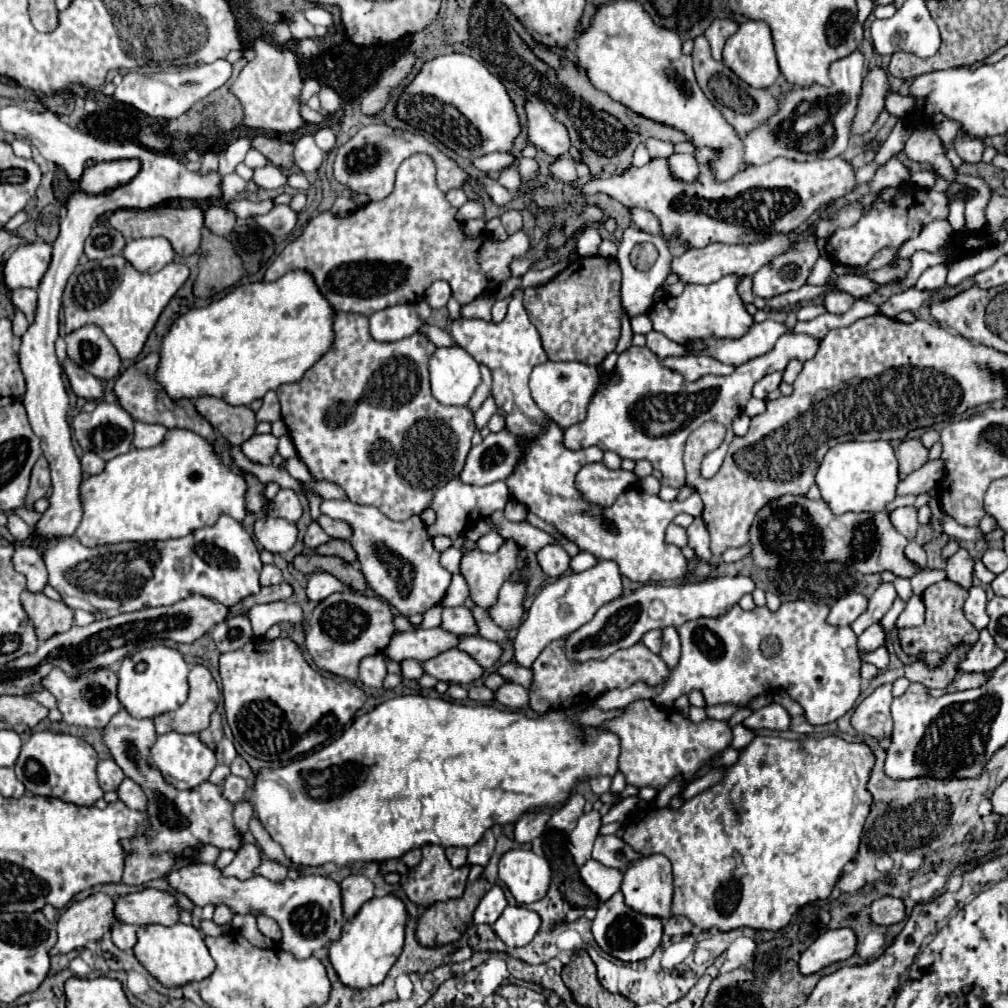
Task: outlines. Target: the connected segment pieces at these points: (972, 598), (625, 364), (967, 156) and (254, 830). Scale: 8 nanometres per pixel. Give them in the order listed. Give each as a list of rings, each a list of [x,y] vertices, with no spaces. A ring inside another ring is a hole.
[[[973,586],[969,590],[969,598],[965,602],[965,616],[977,630],[983,630],[989,624],[989,616],[987,616],[985,606],[987,606],[985,590],[979,586]]]
[[[787,332],[777,340],[771,352],[737,366],[729,376],[705,376],[697,382],[685,382],[681,374],[663,368],[659,364],[659,358],[649,348],[631,346],[627,352],[619,354],[619,366],[615,366],[621,380],[617,380],[617,384],[609,384],[609,388],[601,388],[601,392],[595,392],[587,408],[587,418],[565,430],[563,444],[571,450],[599,446],[601,450],[617,452],[621,458],[647,458],[649,462],[653,462],[653,468],[661,470],[665,486],[683,488],[683,446],[687,436],[703,422],[715,420],[727,428],[727,436],[723,442],[723,446],[727,448],[733,436],[731,422],[739,412],[743,412],[747,400],[751,398],[755,382],[765,374],[785,370],[791,358],[799,358],[801,362],[811,360],[817,348],[817,338],[809,334]]]
[[[961,138],[955,140],[955,152],[963,158],[963,162],[981,162],[981,154],[985,150],[985,144],[979,138]]]
[[[255,818],[251,820],[249,830],[251,830],[251,834],[255,836],[259,848],[263,850],[263,854],[265,854],[269,860],[275,860],[275,862],[279,862],[279,864],[285,864],[287,868],[293,868],[293,862],[285,856],[285,852],[281,850],[281,846],[271,840],[271,836],[261,828],[261,824],[259,824]]]

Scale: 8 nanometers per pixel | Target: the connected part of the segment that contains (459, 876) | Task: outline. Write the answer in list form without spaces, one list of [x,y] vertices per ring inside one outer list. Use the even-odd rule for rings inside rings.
[[[425,844],[421,850],[421,862],[401,880],[409,900],[429,906],[439,900],[459,898],[467,886],[469,864],[453,868],[445,858],[443,848],[437,844]]]

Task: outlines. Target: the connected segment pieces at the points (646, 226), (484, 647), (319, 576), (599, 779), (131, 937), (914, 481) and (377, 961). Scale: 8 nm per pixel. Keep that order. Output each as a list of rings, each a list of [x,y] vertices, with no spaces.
[[[639,208],[631,210],[631,214],[633,214],[633,222],[635,222],[643,232],[663,236],[663,234],[661,234],[661,228],[659,228],[659,222],[657,222],[657,218],[655,218],[653,214],[649,214],[647,210],[639,210]]]
[[[463,636],[459,640],[457,648],[471,654],[485,670],[493,668],[497,664],[497,660],[501,658],[501,654],[503,654],[503,648],[497,642],[485,640],[481,636]]]
[[[315,572],[309,576],[309,582],[307,582],[307,596],[313,602],[321,602],[327,596],[343,590],[345,590],[345,584],[341,584],[341,580],[337,580],[329,572]]]
[[[595,776],[595,778],[589,778],[589,786],[595,794],[603,794],[603,792],[609,792],[611,788],[611,778],[609,776]]]
[[[117,922],[117,924],[113,924],[111,932],[113,932],[113,944],[121,950],[129,950],[137,942],[137,926],[133,926],[133,924]]]
[[[933,460],[921,466],[919,470],[911,472],[907,478],[903,478],[897,486],[897,496],[909,496],[909,494],[919,494],[919,490],[929,492],[937,488],[939,480],[943,476],[943,460]]]
[[[395,894],[383,898],[371,898],[361,906],[361,910],[343,924],[341,940],[333,942],[329,948],[329,960],[335,966],[339,980],[351,988],[367,988],[381,984],[397,962],[401,948],[405,944],[405,924],[407,908],[403,900]]]

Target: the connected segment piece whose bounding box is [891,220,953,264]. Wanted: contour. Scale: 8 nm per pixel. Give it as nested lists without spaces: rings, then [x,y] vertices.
[[[935,220],[931,222],[919,236],[917,240],[907,240],[899,252],[895,254],[895,258],[891,260],[891,264],[897,264],[897,260],[907,260],[913,256],[913,252],[917,250],[925,250],[925,252],[937,252],[939,248],[943,248],[949,240],[953,238],[953,228],[943,222],[943,220]]]

